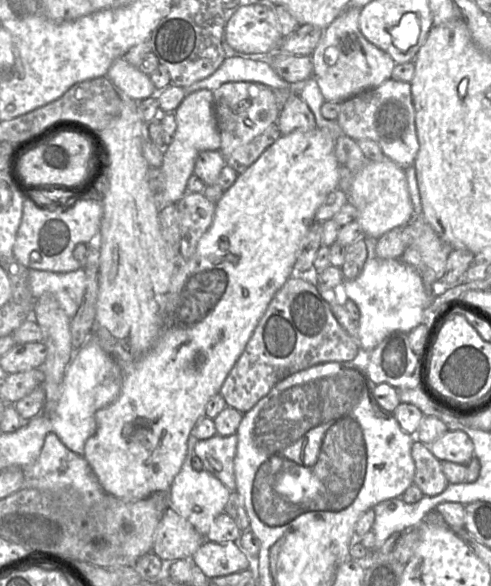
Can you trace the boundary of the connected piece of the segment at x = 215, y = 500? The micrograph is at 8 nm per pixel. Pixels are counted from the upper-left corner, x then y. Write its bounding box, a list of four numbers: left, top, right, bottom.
[169,435,231,537]

